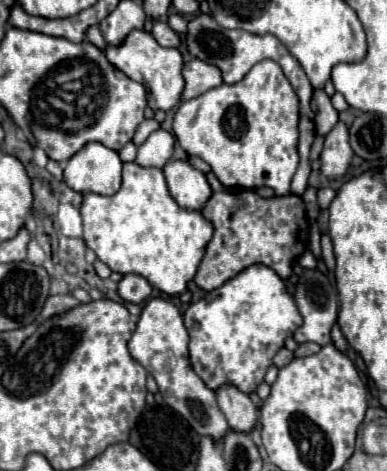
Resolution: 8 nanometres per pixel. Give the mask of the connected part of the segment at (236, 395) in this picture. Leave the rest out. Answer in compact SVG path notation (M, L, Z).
M233 384L219 386L215 394L217 404L229 422L229 428L249 434L257 422L257 408L251 398L245 392L237 390Z

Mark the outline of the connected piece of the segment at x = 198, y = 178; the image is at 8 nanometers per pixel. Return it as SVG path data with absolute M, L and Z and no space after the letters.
M181 160L167 162L163 172L175 202L185 210L201 212L201 206L205 206L209 194L213 194L207 176L195 170L189 162L181 162Z

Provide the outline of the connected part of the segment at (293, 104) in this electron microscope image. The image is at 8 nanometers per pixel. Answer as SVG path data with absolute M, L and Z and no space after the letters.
M263 60L251 68L251 72L237 84L221 84L213 90L207 90L205 94L185 100L175 114L173 132L179 142L179 146L189 156L199 156L205 160L213 174L225 184L225 186L237 186L245 190L255 190L261 186L269 186L275 190L275 196L291 194L291 180L299 166L299 154L297 154L297 130L299 120L299 98L273 60Z

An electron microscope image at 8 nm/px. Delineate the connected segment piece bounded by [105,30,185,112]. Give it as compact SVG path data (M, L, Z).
M133 30L121 46L107 46L105 54L113 66L117 66L131 80L135 80L147 88L147 104L153 110L165 110L167 112L167 110L181 104L185 80L181 74L183 56L177 48L163 48L157 44L157 40L151 34L147 34L143 30Z

